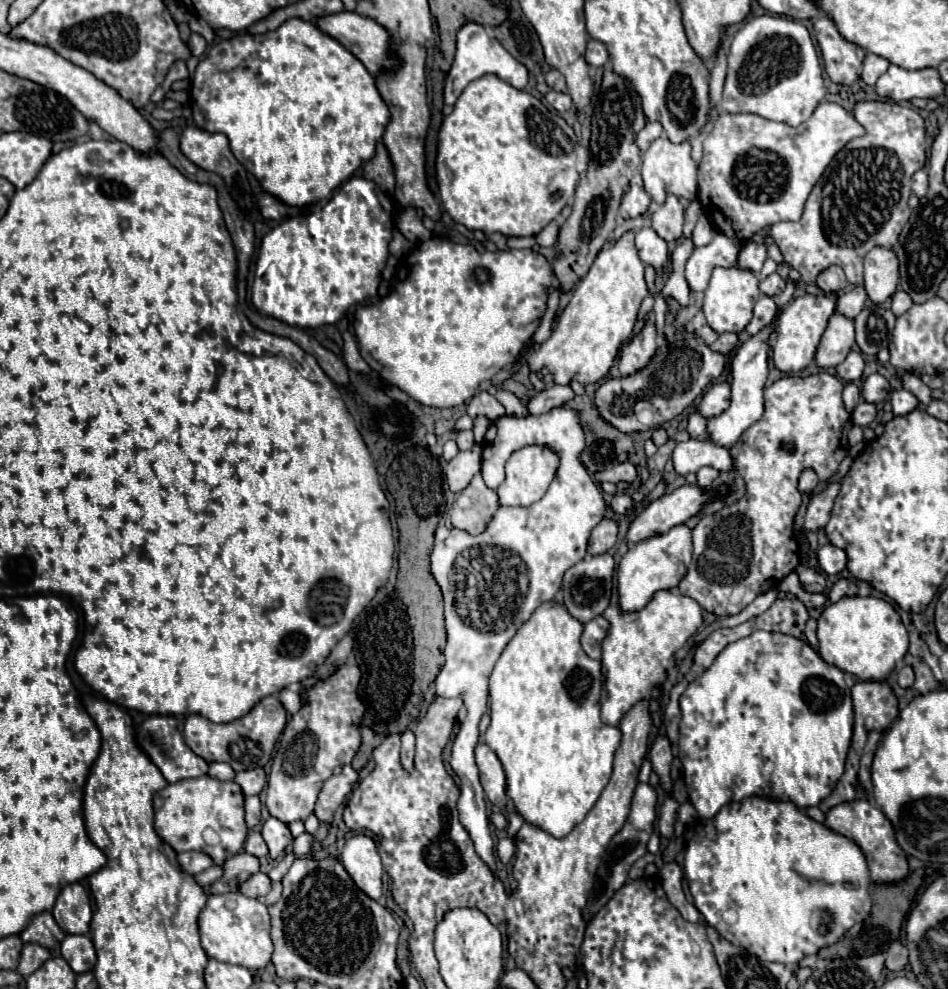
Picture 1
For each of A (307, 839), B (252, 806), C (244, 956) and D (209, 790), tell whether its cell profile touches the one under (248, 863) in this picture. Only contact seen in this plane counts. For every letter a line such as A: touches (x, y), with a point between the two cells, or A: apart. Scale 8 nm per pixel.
A: apart
B: apart
C: touches (223, 893)
D: touches (232, 856)

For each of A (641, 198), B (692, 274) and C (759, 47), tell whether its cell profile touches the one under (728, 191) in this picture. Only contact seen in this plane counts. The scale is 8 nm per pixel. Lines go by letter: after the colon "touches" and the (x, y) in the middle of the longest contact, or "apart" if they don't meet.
A: apart
B: touches (730, 237)
C: touches (773, 119)

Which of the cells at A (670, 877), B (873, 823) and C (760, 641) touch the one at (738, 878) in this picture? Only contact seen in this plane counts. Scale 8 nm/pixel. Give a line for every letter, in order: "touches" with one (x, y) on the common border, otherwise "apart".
A: touches (698, 911)
B: touches (856, 845)
C: touches (752, 796)

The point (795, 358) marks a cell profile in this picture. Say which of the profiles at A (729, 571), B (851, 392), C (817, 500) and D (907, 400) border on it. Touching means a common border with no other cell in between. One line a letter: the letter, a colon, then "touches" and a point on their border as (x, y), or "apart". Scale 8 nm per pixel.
A: touches (788, 374)
B: apart
C: apart
D: apart

